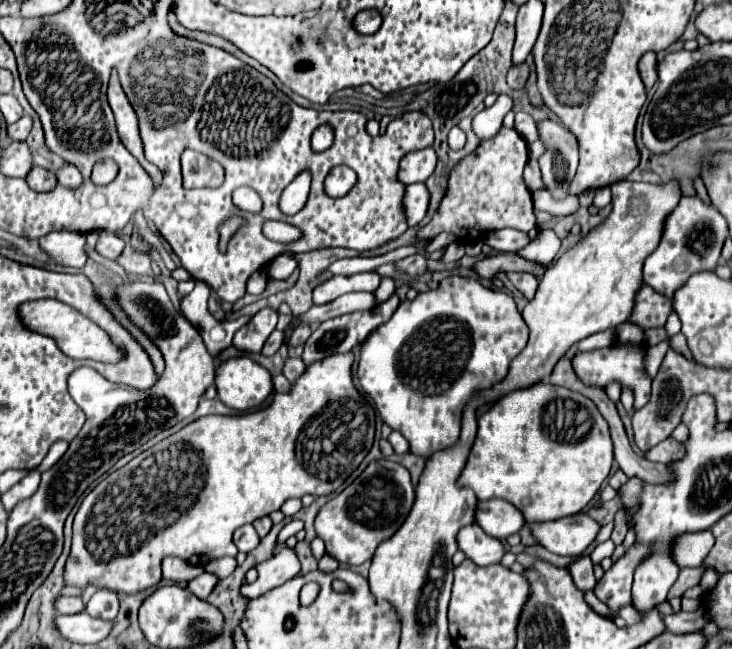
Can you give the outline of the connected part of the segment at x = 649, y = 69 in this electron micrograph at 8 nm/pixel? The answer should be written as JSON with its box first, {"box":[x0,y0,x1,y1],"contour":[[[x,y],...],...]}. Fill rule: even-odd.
{"box":[639,52,657,88],"contour":[[[647,52],[641,60],[639,60],[639,76],[645,84],[645,88],[651,88],[657,82],[657,56],[653,52]]]}

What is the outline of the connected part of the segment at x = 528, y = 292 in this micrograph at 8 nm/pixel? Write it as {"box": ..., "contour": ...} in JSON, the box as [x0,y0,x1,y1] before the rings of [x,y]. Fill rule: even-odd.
{"box":[507,272,539,300],"contour":[[[509,272],[507,278],[511,280],[511,284],[513,284],[527,300],[531,300],[531,298],[535,296],[539,282],[537,282],[537,278],[535,278],[533,274],[529,274],[529,272]]]}

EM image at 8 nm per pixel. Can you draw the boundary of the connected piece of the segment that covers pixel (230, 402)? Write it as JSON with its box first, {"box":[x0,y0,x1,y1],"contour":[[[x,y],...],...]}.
{"box":[215,356,273,410],"contour":[[[249,356],[229,358],[215,368],[219,400],[235,410],[251,410],[273,392],[271,374]]]}

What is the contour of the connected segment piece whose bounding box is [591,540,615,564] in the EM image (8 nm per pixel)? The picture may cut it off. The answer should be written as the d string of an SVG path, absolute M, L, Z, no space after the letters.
M607 540L607 542L599 544L599 546L591 552L591 560L593 560L593 564L599 564L603 558L611 556L611 554L613 554L613 550L615 550L615 544L613 544L611 540Z

